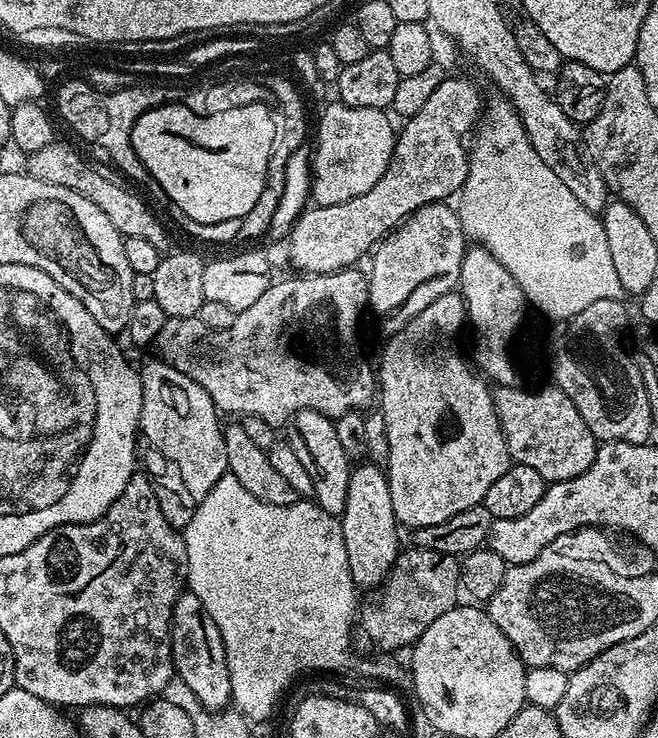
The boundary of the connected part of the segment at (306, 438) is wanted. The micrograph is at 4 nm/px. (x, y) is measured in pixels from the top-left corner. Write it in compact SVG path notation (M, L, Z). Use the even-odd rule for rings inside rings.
M302 410L296 413L287 425L286 439L294 454L298 454L306 474L310 474L311 499L319 508L326 510L326 514L339 518L346 510L346 494L353 465L348 464L348 452L340 441L340 432L336 429L336 424L337 421L333 417L323 416L316 410Z

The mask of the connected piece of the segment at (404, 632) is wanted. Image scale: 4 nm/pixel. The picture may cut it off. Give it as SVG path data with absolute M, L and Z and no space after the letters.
M412 546L403 549L381 585L378 604L364 605L358 612L358 624L384 652L398 652L415 645L431 622L457 605L460 596L460 565L457 557L438 554Z

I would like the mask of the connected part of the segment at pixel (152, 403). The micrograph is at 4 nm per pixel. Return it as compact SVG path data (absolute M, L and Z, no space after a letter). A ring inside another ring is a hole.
M162 358L148 360L139 365L138 377L142 396L140 407L140 427L138 429L138 456L142 461L143 471L150 477L154 486L154 494L158 498L158 506L162 506L162 514L166 514L166 522L177 530L182 530L194 518L194 510L214 490L214 482L228 472L226 458L226 442L222 431L221 413L216 403L186 374L182 374L173 364L167 364Z

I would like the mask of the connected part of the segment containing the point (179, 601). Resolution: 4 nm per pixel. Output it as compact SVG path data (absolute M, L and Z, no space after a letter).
M190 590L181 591L174 602L172 611L172 666L175 675L190 690L194 690L194 698L202 702L209 710L224 710L232 699L230 686L230 670L226 662L226 650L222 642L222 634L218 634L218 626L210 614L206 614L206 606Z

